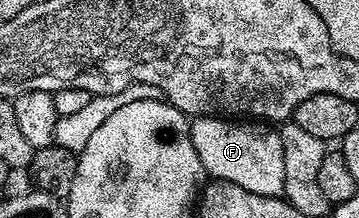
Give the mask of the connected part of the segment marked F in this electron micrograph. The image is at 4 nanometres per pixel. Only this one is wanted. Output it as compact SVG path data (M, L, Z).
M227 116L196 117L189 129L193 148L212 179L232 182L254 194L283 194L285 160L278 129L251 120L232 120Z

